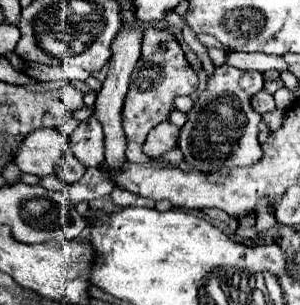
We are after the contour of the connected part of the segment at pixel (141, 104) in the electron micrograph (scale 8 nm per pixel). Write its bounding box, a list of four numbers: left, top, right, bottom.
[123,29,197,163]

